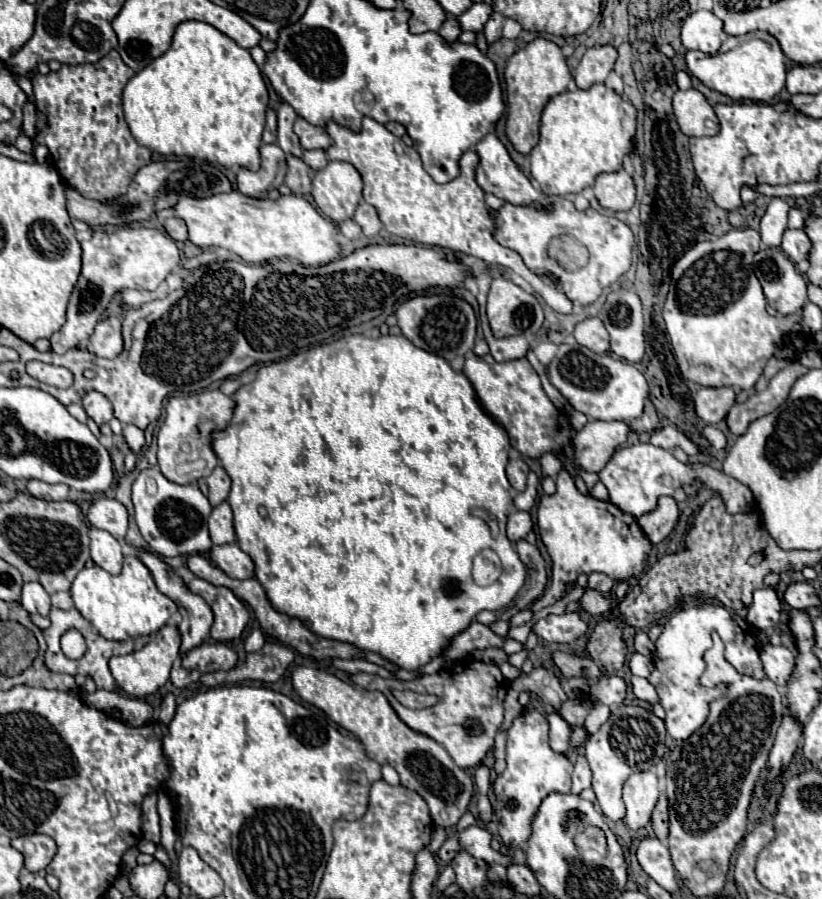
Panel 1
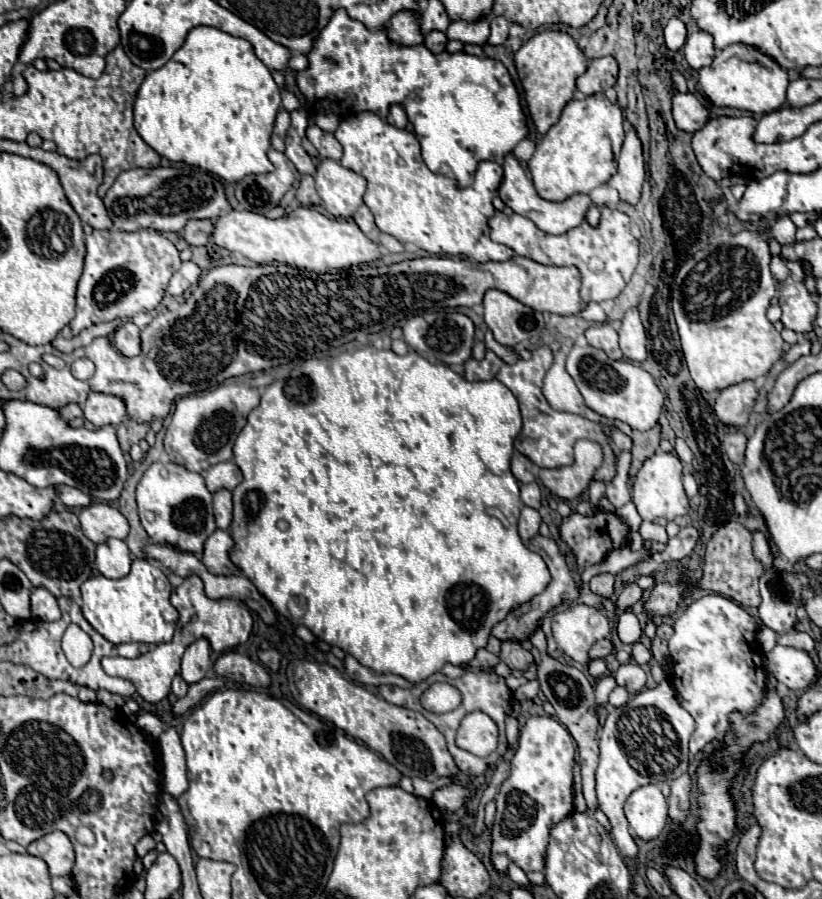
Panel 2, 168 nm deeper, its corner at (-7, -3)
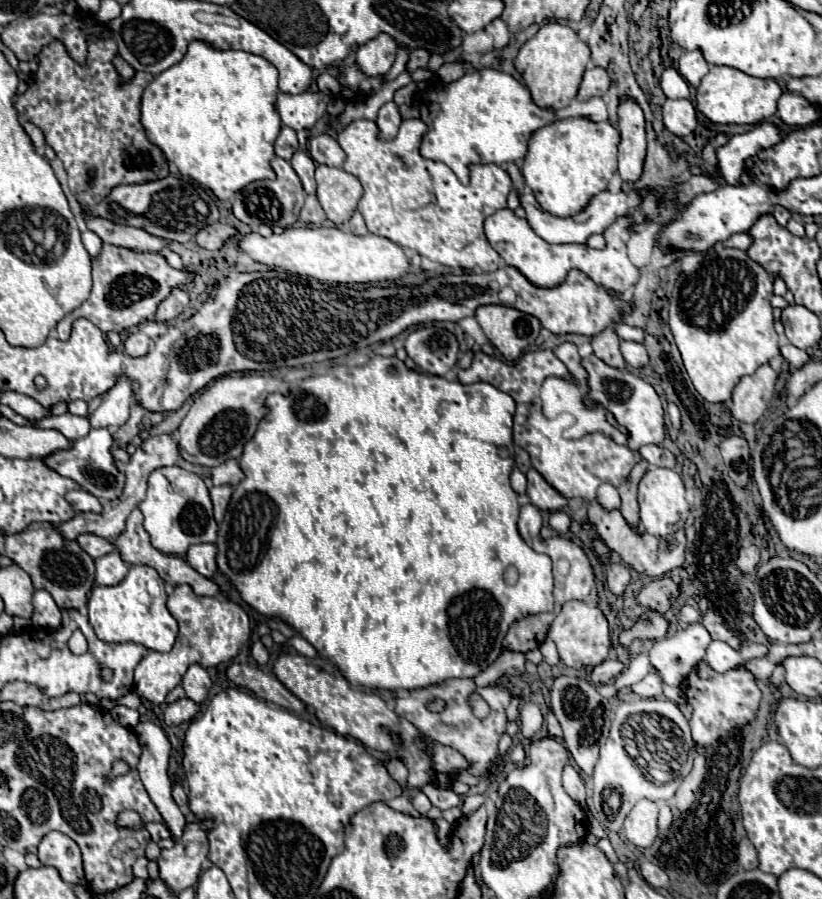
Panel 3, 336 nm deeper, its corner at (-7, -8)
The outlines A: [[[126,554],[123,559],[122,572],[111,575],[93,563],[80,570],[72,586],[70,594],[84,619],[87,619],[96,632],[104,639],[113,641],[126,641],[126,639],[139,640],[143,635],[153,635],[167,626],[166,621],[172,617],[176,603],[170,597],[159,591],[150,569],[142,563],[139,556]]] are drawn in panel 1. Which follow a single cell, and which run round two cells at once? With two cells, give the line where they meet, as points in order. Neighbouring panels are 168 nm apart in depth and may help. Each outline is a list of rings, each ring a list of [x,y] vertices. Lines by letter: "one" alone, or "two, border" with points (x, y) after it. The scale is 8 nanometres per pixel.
A: one

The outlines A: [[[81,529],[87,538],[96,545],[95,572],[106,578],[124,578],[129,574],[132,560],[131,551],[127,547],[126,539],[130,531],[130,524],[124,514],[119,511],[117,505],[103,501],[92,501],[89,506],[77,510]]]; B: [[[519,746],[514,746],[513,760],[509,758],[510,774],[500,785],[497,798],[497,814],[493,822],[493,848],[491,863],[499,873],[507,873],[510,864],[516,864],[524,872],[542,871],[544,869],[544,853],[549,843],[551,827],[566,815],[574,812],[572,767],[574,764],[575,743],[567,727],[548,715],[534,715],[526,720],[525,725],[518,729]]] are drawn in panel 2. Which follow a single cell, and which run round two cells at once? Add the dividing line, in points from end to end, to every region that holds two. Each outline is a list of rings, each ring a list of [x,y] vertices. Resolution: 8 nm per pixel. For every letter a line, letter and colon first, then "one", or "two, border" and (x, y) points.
A: two, border (125, 541), (116, 537), (108, 537), (96, 545)
B: one

